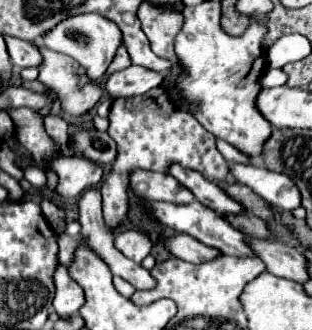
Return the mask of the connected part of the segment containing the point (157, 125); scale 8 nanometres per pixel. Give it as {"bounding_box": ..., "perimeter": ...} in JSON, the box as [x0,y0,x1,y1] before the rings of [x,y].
{"bounding_box":[101,97,229,229],"perimeter":[[[129,97],[115,99],[109,111],[109,135],[117,143],[117,161],[111,173],[101,183],[103,195],[103,215],[109,229],[115,229],[127,215],[127,189],[129,189],[129,171],[131,169],[149,169],[149,171],[167,171],[167,167],[175,161],[181,167],[201,171],[209,181],[221,183],[225,181],[229,169],[227,161],[215,147],[215,135],[205,131],[201,123],[197,123],[189,113],[177,111],[173,101],[165,105],[165,111],[149,97]]]}

